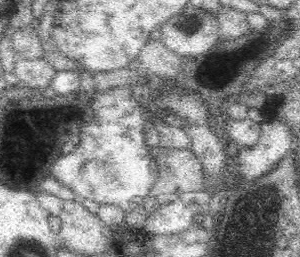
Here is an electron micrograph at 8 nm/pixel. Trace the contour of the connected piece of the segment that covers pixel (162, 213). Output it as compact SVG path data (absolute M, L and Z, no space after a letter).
M167 203L152 214L148 213L144 232L151 235L171 235L185 231L193 221L198 221L200 214L193 213L183 203Z

